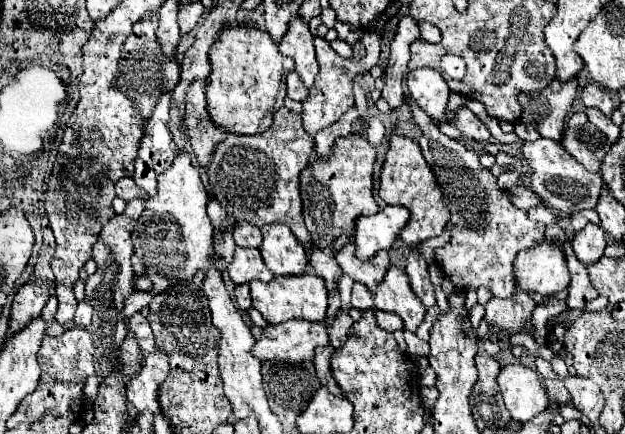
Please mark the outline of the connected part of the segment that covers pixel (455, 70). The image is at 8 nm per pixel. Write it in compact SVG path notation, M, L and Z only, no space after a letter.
M443 55L441 59L441 69L449 75L449 77L463 77L465 75L465 61L457 55Z

